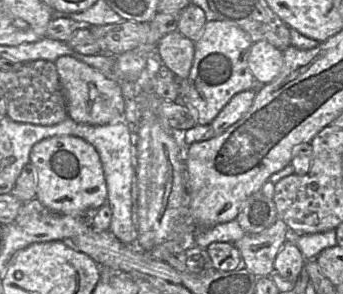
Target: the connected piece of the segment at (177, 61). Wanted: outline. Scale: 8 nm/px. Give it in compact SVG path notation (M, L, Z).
M179 31L164 35L157 45L162 63L175 76L187 79L193 65L195 42Z

